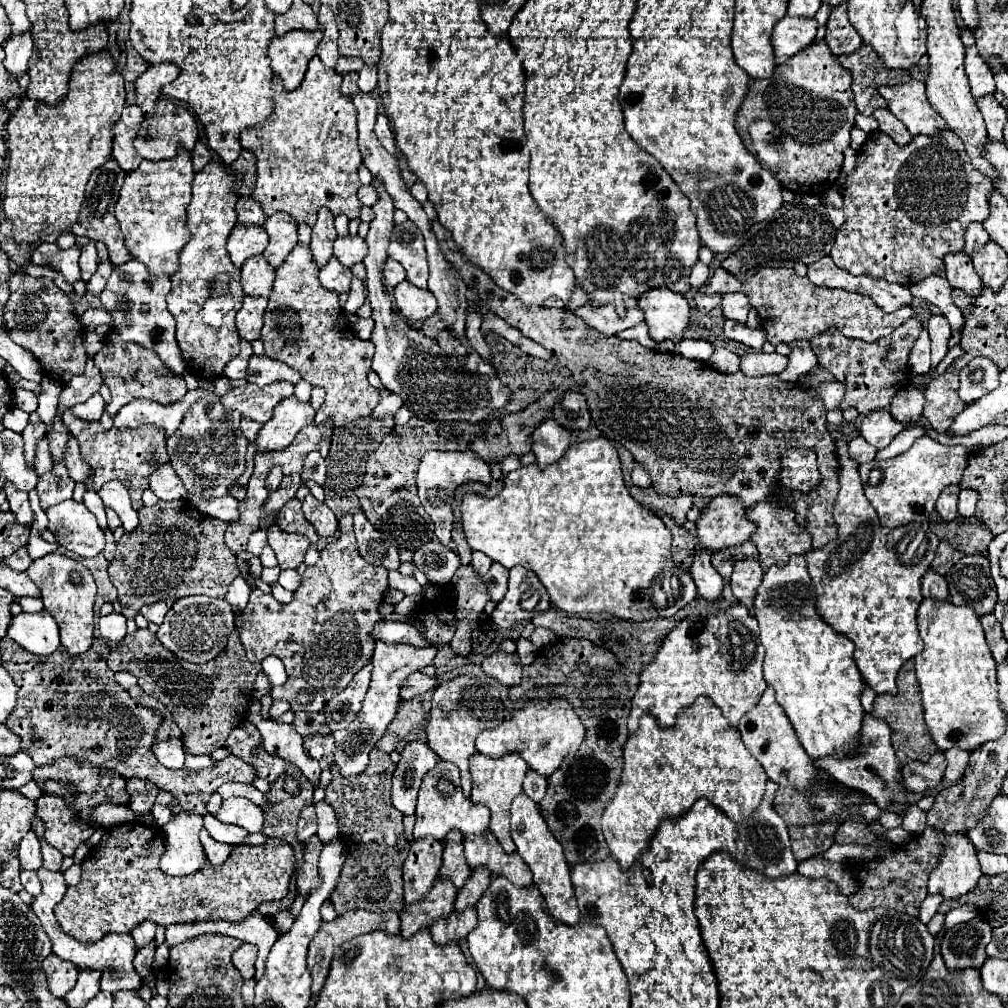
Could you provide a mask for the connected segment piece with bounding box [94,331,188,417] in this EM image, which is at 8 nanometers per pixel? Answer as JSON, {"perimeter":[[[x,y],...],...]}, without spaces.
{"perimeter":[[[114,331],[109,333],[100,353],[94,355],[94,363],[100,369],[102,379],[112,393],[112,401],[104,407],[110,417],[114,417],[124,405],[128,405],[134,399],[150,399],[162,405],[172,405],[176,401],[182,401],[182,397],[188,391],[184,379],[174,377],[174,373],[170,373],[170,369],[160,361],[156,353],[150,353],[134,343],[124,343]]]}

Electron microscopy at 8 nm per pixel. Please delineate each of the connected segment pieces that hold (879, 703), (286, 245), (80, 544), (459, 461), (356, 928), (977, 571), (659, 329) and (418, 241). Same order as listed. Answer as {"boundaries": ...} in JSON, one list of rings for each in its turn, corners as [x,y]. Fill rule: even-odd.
{"boundaries":[[[[912,659],[906,661],[902,665],[900,673],[898,673],[898,693],[896,695],[888,695],[888,693],[876,695],[872,717],[884,719],[888,723],[894,734],[894,740],[891,740],[891,742],[900,767],[904,767],[910,761],[926,763],[938,751],[938,747],[934,745],[932,737],[926,729],[926,723],[924,723],[924,709],[922,709],[922,703],[920,703],[920,689],[918,689],[918,681],[916,681],[916,675],[914,675],[914,661]]],[[[274,213],[266,219],[264,229],[270,237],[270,243],[262,255],[274,269],[278,269],[288,253],[298,245],[296,227],[296,221],[288,213]]],[[[64,501],[46,511],[50,531],[58,543],[80,557],[96,557],[104,549],[104,531],[98,527],[94,513],[76,501]]],[[[426,451],[422,457],[422,463],[418,467],[418,493],[422,497],[430,497],[430,493],[454,493],[460,483],[468,481],[480,481],[484,485],[490,485],[490,467],[472,451]]],[[[350,911],[350,913],[344,913],[340,917],[336,917],[334,921],[330,923],[322,923],[318,933],[314,935],[310,947],[308,947],[308,969],[310,969],[310,975],[312,975],[312,999],[316,1001],[316,997],[320,995],[326,979],[328,979],[328,971],[330,971],[330,963],[332,963],[332,957],[334,957],[334,951],[348,939],[352,937],[358,937],[358,935],[364,935],[364,933],[370,933],[370,931],[386,931],[388,935],[400,935],[400,917],[398,913],[370,913],[370,911]]],[[[966,555],[946,573],[950,601],[954,605],[968,605],[978,617],[994,611],[996,589],[990,577],[986,555]]],[[[650,289],[638,299],[638,307],[654,341],[670,339],[678,343],[684,337],[690,315],[684,295],[670,293],[668,289]]],[[[406,221],[394,227],[392,237],[390,237],[388,255],[404,265],[406,279],[410,279],[410,283],[418,287],[426,287],[428,261],[426,261],[426,251],[424,251],[424,237],[412,221]],[[404,233],[410,233],[412,239],[404,241]]]]}

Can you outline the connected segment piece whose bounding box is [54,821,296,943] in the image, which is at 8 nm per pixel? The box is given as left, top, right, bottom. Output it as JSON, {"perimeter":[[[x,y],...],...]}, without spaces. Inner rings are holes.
{"perimeter":[[[144,821],[124,823],[106,831],[98,847],[82,861],[82,881],[68,887],[62,901],[56,905],[54,915],[60,929],[72,935],[76,941],[98,941],[108,933],[130,933],[136,925],[144,921],[158,923],[162,927],[174,923],[196,923],[196,921],[230,921],[240,923],[256,911],[258,905],[274,899],[282,899],[288,893],[290,879],[296,875],[296,855],[294,847],[280,839],[268,839],[264,847],[234,845],[232,855],[222,865],[212,865],[210,861],[196,873],[184,877],[170,877],[160,871],[160,857],[166,851],[166,839],[160,827],[148,825]]]}

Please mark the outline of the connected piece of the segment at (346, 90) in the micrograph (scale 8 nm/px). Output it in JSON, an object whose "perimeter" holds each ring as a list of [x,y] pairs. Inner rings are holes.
{"perimeter":[[[346,73],[344,75],[344,81],[342,81],[342,87],[340,87],[340,91],[344,93],[344,95],[354,95],[356,93],[356,89],[358,89],[358,73]]]}

